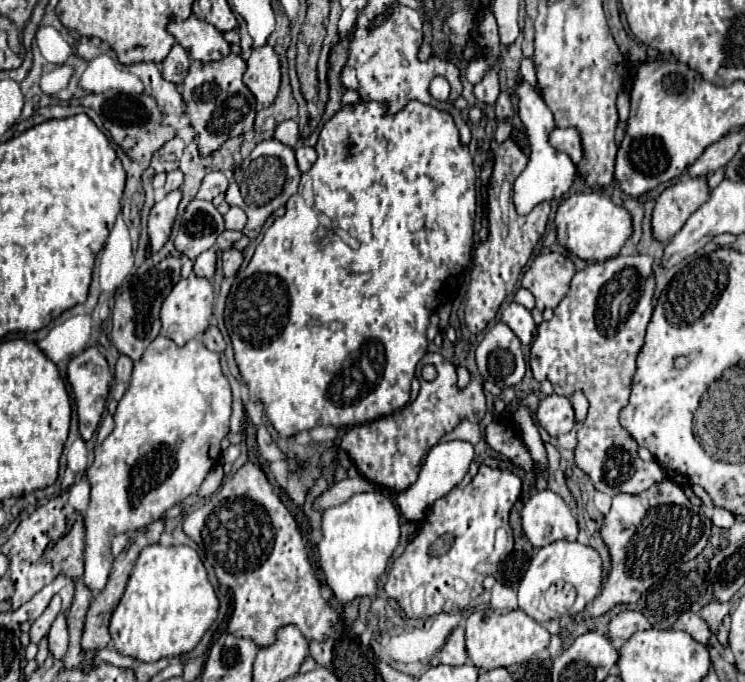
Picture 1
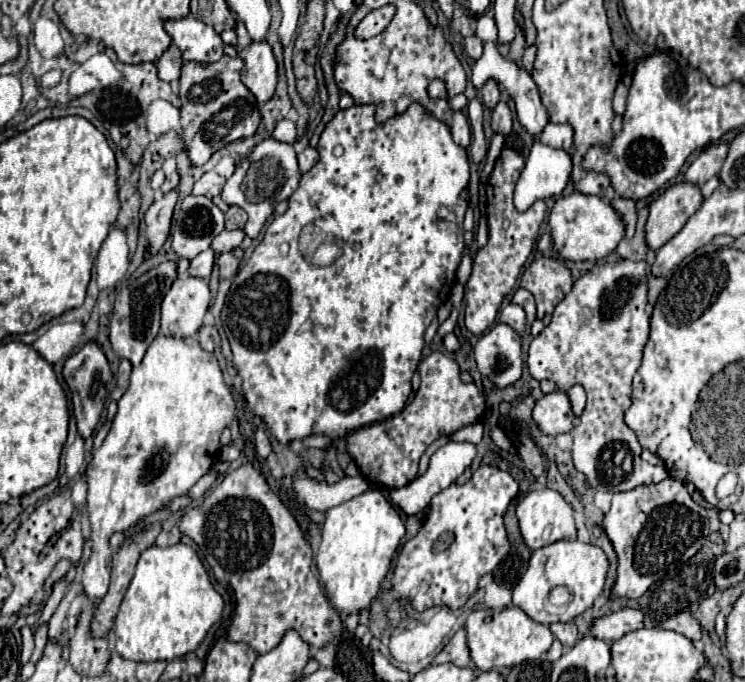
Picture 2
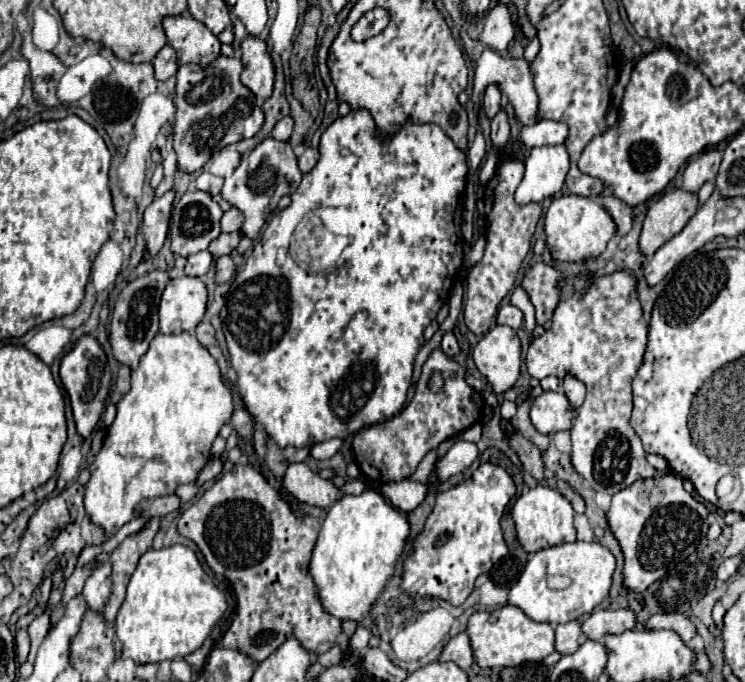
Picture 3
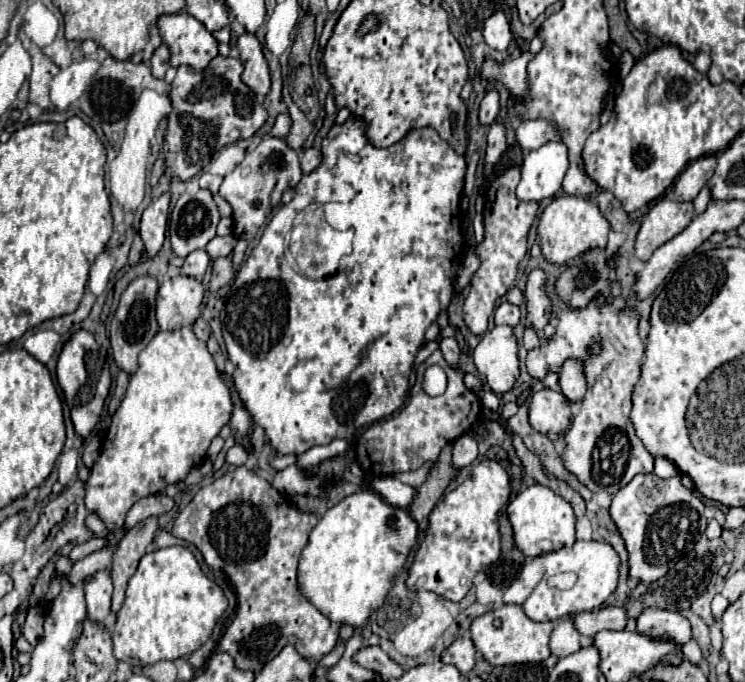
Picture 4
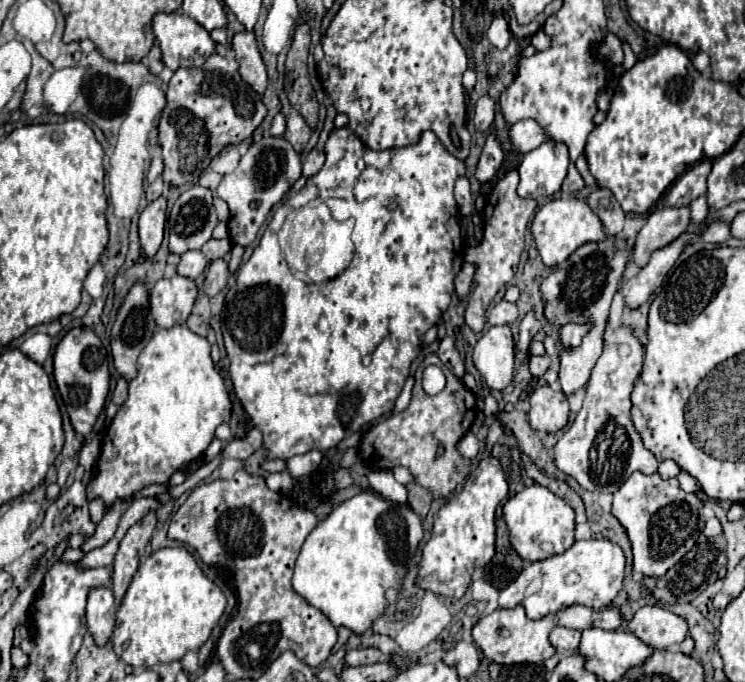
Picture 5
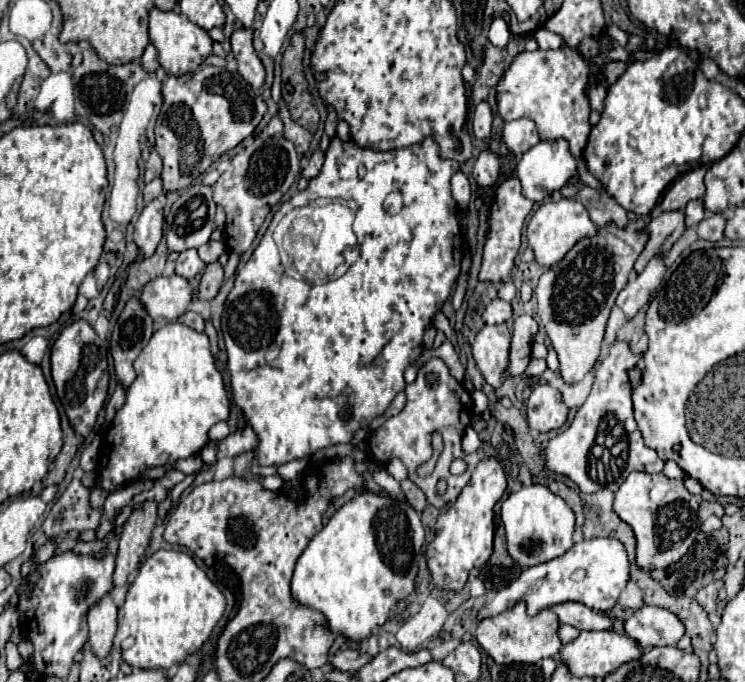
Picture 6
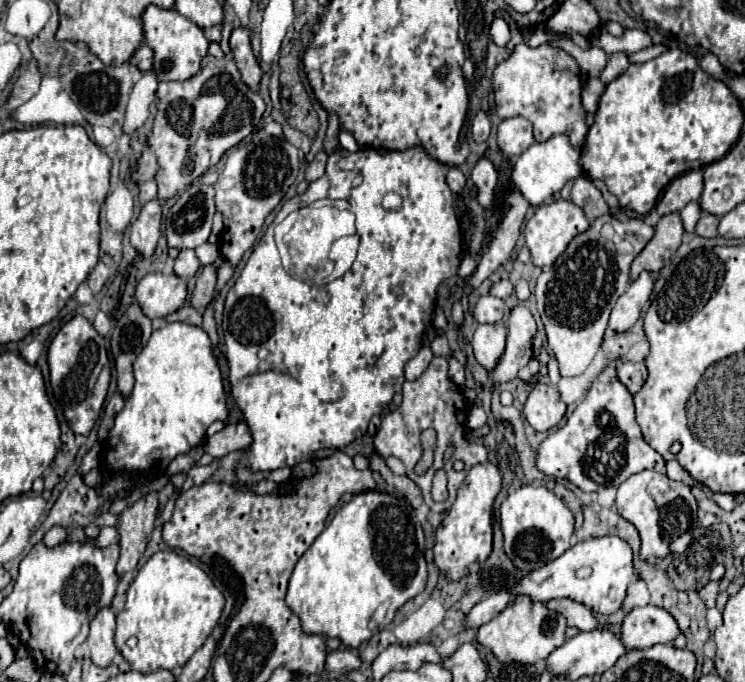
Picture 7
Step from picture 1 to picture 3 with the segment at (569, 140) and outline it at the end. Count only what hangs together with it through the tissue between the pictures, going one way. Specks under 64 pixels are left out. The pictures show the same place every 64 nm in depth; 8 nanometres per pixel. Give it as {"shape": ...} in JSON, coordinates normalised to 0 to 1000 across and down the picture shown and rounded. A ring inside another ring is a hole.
{"shape":[[[722,176],[719,182],[701,185],[701,194],[698,194],[698,202],[706,217],[757,211],[757,199],[762,199],[762,185],[744,176]]]}

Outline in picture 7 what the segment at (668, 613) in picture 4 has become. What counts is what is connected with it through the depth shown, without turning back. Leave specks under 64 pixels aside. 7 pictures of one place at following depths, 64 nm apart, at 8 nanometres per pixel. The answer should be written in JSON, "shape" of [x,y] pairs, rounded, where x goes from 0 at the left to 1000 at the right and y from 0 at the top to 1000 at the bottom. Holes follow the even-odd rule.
{"shape":[[[881,889],[848,891],[835,912],[835,941],[843,953],[862,953],[878,944],[897,944],[910,930],[913,924],[907,921],[907,909],[902,909],[897,897]]]}

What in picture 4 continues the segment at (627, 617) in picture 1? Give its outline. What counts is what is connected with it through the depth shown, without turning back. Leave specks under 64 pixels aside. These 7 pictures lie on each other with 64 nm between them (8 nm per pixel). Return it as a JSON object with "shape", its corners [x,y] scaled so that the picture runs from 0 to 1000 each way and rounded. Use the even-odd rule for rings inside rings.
{"shape":[[[830,889],[800,891],[795,897],[770,900],[768,912],[781,933],[795,935],[805,924],[838,924],[840,921],[840,894],[830,891]]]}

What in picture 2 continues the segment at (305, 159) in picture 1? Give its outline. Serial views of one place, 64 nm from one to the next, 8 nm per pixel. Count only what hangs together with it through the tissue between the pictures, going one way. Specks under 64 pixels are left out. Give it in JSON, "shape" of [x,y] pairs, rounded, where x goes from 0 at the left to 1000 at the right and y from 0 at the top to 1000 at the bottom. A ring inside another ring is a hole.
{"shape":[[[411,217],[405,226],[400,226],[400,240],[403,240],[403,249],[405,252],[413,252],[424,238],[427,238],[427,223],[424,223],[424,217]]]}

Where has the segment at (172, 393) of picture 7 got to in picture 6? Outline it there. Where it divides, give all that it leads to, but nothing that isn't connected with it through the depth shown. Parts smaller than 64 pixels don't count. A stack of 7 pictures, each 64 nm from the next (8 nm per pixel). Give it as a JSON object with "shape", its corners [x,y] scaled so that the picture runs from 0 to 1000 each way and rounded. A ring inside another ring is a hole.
{"shape":[[[228,472],[209,484],[196,510],[180,528],[183,557],[169,572],[169,592],[156,604],[145,630],[142,657],[134,680],[134,716],[153,721],[161,713],[183,704],[217,701],[236,674],[266,666],[279,651],[279,630],[295,616],[306,616],[306,578],[301,572],[298,548],[293,545],[282,519],[282,501],[274,487],[263,487],[242,472]]]}

